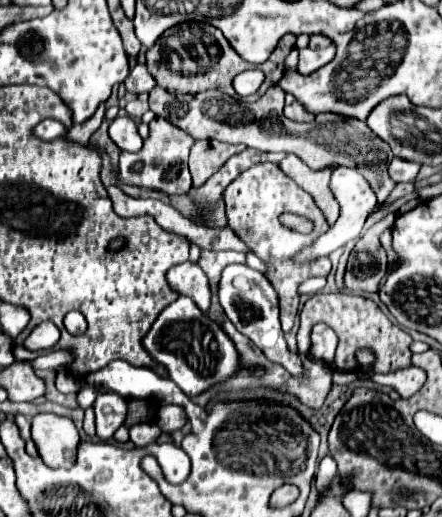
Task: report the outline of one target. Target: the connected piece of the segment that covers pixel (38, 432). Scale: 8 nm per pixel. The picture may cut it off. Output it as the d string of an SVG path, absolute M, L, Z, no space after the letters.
M38 413L32 417L32 441L36 443L40 457L50 467L72 467L76 461L76 449L80 443L78 429L70 417L58 417L54 413Z

